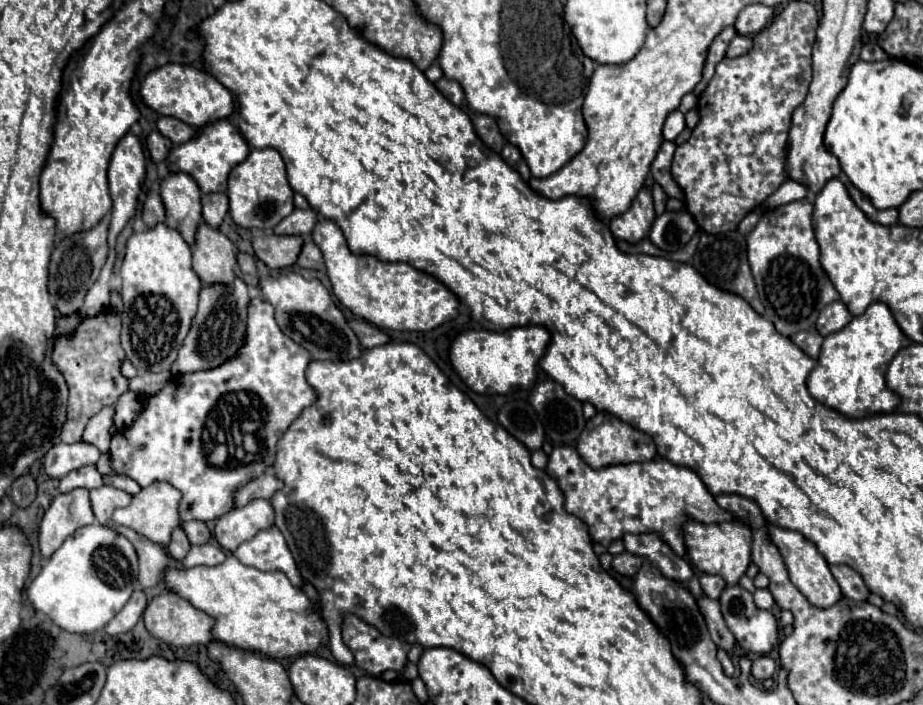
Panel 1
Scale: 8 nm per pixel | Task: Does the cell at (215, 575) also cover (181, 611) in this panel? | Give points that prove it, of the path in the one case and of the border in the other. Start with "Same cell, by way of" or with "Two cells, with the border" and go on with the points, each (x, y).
Two cells, with the border (167, 591), (184, 598), (197, 610), (201, 610), (201, 612), (205, 612), (205, 614), (213, 618), (214, 624), (211, 632), (214, 639)

